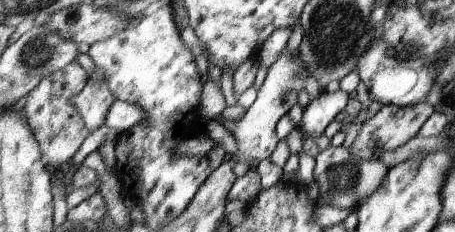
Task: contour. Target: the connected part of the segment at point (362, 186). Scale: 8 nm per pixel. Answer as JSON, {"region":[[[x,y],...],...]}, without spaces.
{"region":[[[329,146],[327,149],[322,149],[315,159],[314,181],[318,184],[322,195],[332,197],[330,203],[334,208],[351,210],[356,208],[358,211],[364,199],[368,199],[372,193],[376,193],[376,189],[380,187],[382,179],[389,171],[380,159],[364,161],[364,159],[360,159],[360,155],[352,157],[351,150],[343,146]]]}

